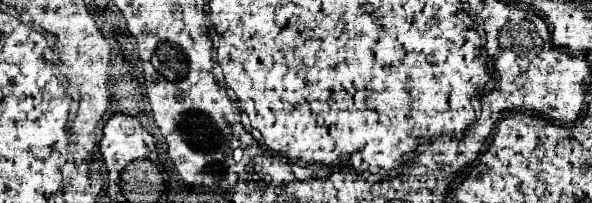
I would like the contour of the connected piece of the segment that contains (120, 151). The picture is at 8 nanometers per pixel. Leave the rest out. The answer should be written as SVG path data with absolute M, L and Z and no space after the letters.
M113 114L109 118L103 128L101 154L103 148L107 148L107 174L111 184L119 182L123 166L131 166L135 158L157 160L151 134L139 124L135 116L129 114Z

